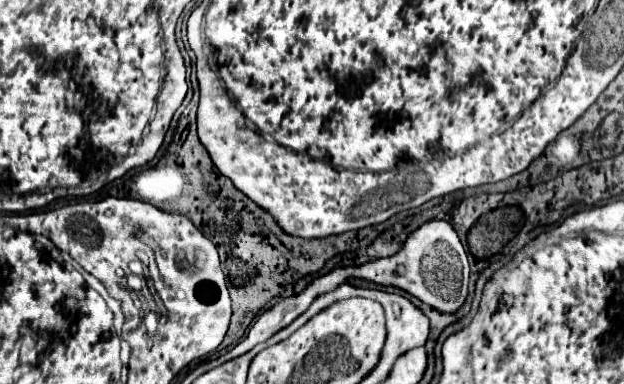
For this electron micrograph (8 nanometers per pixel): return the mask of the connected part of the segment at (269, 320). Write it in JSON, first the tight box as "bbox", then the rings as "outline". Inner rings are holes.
{"bbox":[233,221,469,359],"outline":[[[429,221],[409,235],[409,239],[405,241],[405,245],[399,253],[385,257],[385,259],[365,263],[361,267],[337,267],[331,273],[313,279],[313,283],[301,295],[281,299],[273,309],[261,313],[259,319],[255,321],[255,325],[251,327],[249,335],[233,348],[233,359],[240,356],[241,351],[251,351],[257,345],[257,341],[267,341],[277,331],[285,329],[301,313],[305,313],[319,295],[335,291],[343,281],[349,281],[349,279],[365,279],[365,281],[371,281],[381,287],[397,287],[397,289],[407,291],[413,297],[421,299],[431,309],[435,309],[443,315],[451,315],[451,313],[457,313],[467,299],[467,287],[469,287],[467,251],[463,249],[455,229],[447,221]]]}

